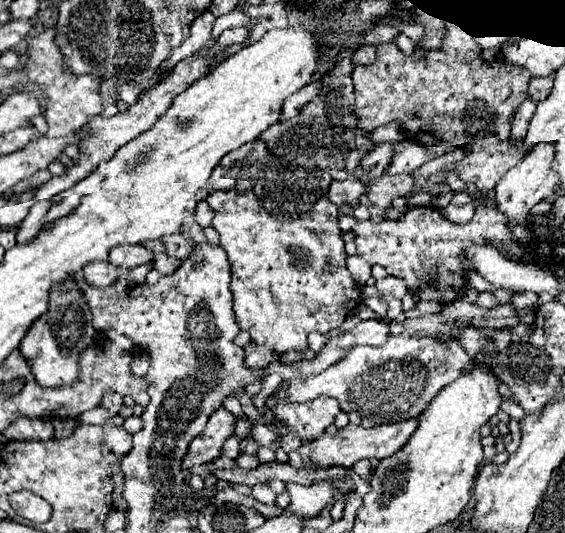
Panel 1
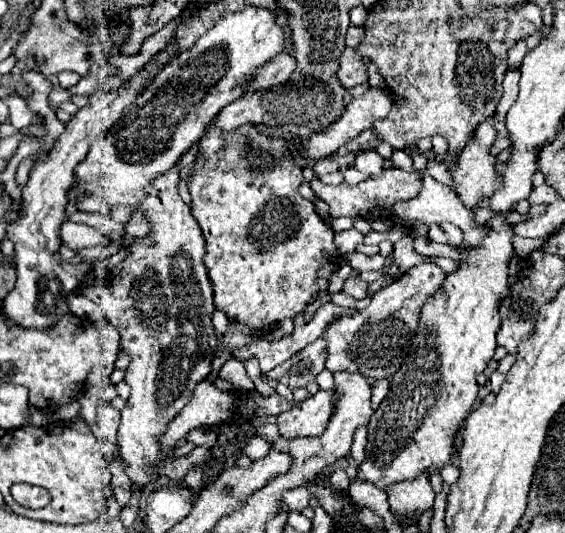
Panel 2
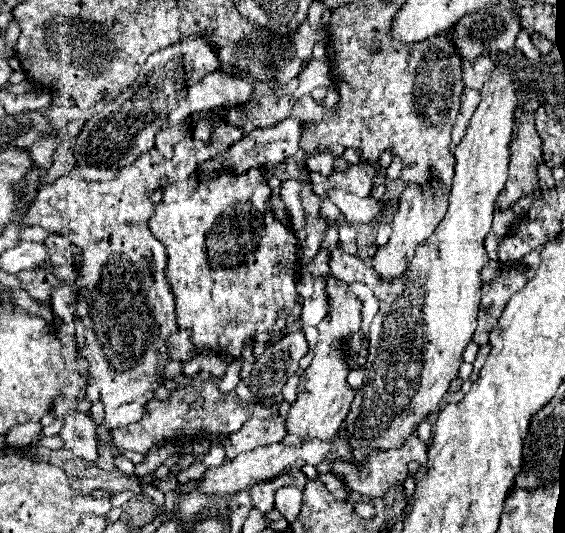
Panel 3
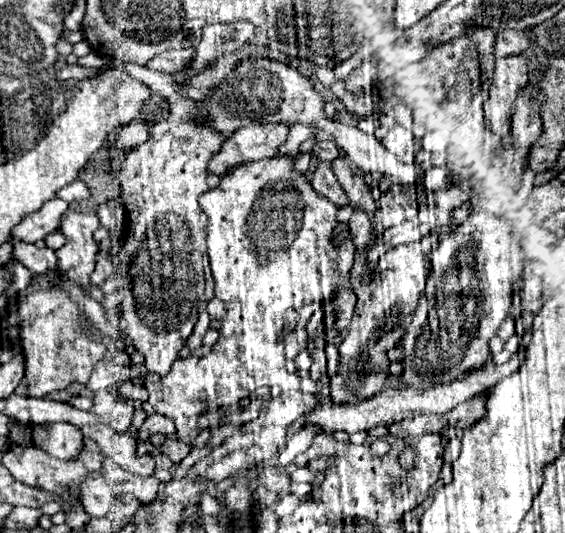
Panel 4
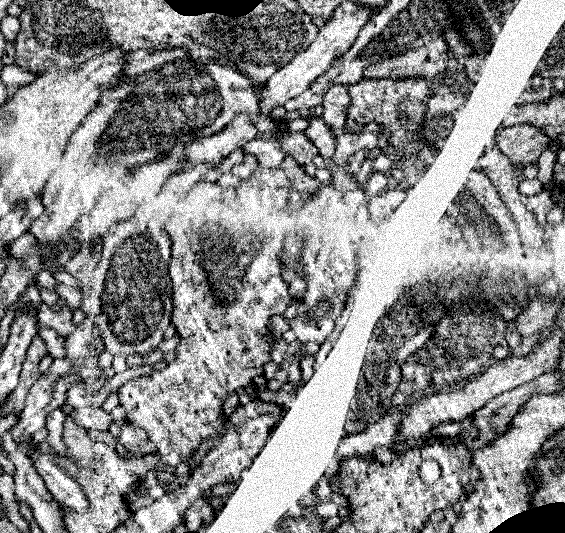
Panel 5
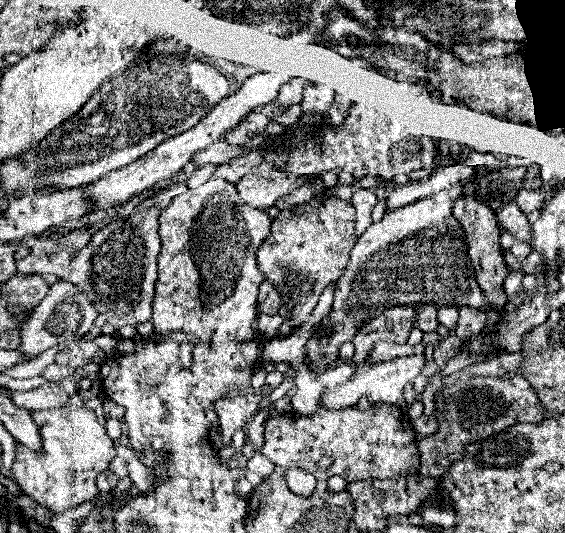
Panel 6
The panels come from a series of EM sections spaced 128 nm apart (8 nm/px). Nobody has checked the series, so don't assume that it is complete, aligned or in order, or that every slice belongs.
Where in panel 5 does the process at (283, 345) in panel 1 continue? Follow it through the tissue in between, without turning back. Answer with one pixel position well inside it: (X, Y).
(224, 245)

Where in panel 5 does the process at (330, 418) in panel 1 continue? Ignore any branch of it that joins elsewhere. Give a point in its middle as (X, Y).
(330, 265)

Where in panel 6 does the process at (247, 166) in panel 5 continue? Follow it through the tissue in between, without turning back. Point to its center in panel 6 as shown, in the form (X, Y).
(201, 175)

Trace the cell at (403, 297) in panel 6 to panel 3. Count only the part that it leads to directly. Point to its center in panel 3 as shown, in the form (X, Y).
(324, 398)

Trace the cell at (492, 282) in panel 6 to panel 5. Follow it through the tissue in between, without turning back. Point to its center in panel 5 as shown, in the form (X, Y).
(471, 197)

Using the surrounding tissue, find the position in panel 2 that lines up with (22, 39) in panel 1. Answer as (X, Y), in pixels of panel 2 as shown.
(11, 23)

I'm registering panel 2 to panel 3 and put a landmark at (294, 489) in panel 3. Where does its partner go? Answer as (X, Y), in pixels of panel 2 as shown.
(320, 483)

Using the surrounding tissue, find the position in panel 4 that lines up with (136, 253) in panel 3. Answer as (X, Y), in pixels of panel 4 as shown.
(184, 215)

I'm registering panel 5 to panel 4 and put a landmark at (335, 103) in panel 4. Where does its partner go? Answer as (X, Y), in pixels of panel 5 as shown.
(272, 104)

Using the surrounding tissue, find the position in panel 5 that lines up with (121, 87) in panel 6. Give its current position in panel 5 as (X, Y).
(142, 91)

